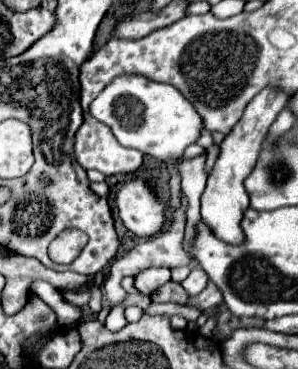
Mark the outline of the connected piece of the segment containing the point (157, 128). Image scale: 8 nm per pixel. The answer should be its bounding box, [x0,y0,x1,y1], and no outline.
[90,76,204,160]

